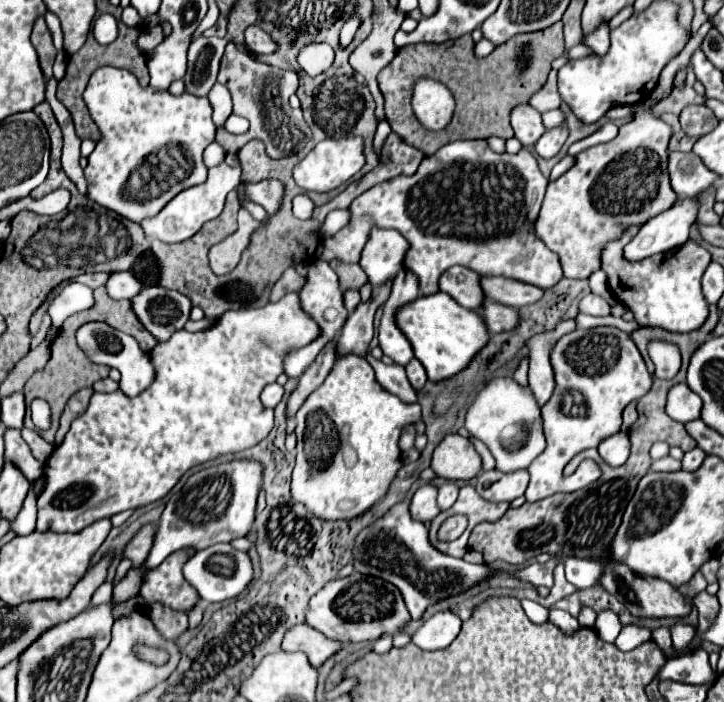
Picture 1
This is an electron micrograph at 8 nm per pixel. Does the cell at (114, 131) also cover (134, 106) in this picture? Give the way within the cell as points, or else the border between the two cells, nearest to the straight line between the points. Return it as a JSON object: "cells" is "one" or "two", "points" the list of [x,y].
{"cells":"one","points":[[129,118]]}

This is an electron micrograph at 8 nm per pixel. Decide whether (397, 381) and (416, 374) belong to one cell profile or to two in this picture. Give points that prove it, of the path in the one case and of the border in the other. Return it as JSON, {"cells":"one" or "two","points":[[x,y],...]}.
{"cells":"two","points":[[404,367],[404,371],[406,371],[407,378],[409,379],[411,386],[415,389],[415,392],[418,393]]}

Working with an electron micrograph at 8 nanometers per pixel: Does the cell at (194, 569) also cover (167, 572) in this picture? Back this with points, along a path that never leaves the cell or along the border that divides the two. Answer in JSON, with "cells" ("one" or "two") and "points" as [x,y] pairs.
{"cells":"two","points":[[196,550],[195,555],[192,555],[187,564],[183,566],[183,574],[184,579],[199,592],[201,602]]}

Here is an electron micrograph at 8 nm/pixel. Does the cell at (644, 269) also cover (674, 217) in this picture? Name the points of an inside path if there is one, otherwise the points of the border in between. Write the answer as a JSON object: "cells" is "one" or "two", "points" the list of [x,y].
{"cells":"two","points":[[623,251],[623,258],[625,260],[639,262],[639,260],[679,248],[679,246],[683,246],[685,242],[689,241]]}

